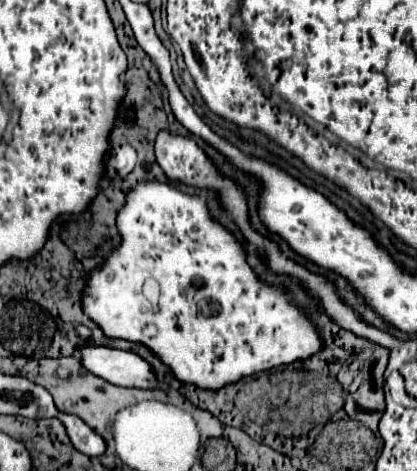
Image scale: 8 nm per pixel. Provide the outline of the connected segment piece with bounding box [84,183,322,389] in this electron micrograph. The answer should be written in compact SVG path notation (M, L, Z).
M138 183L126 195L126 205L118 213L118 231L122 235L122 245L108 257L108 261L100 269L92 271L92 275L88 279L88 285L86 285L86 293L84 293L84 311L90 319L94 319L102 327L102 331L108 337L122 337L122 339L128 339L128 341L134 341L134 343L148 345L166 365L170 365L172 373L180 381L194 383L194 385L204 387L204 389L220 389L226 383L234 383L244 375L252 375L256 371L272 369L272 367L282 365L282 363L292 363L296 359L306 359L322 347L322 337L318 335L316 327L306 319L306 315L300 315L300 311L296 307L292 307L288 295L284 295L282 289L262 285L260 279L256 279L254 271L246 263L242 245L236 241L236 237L232 237L220 223L216 223L210 217L208 207L200 197L184 195L168 183Z

